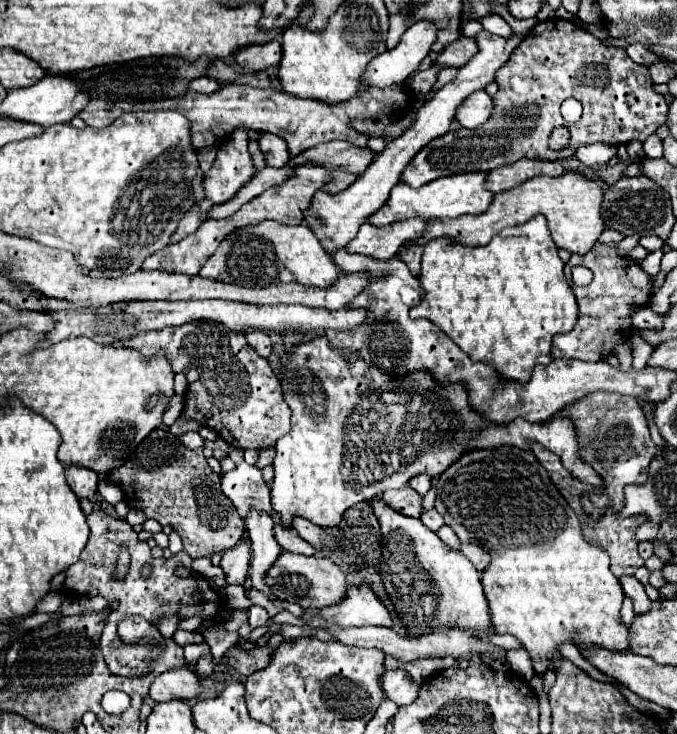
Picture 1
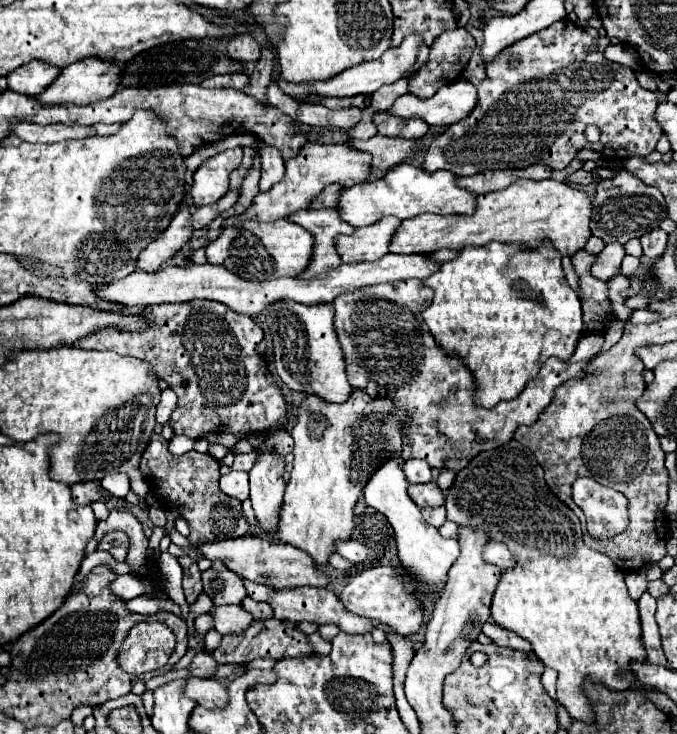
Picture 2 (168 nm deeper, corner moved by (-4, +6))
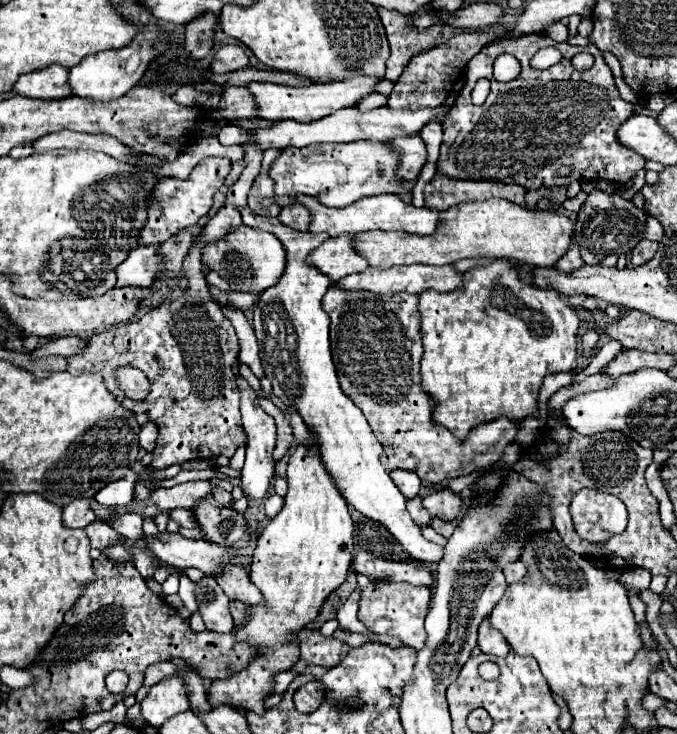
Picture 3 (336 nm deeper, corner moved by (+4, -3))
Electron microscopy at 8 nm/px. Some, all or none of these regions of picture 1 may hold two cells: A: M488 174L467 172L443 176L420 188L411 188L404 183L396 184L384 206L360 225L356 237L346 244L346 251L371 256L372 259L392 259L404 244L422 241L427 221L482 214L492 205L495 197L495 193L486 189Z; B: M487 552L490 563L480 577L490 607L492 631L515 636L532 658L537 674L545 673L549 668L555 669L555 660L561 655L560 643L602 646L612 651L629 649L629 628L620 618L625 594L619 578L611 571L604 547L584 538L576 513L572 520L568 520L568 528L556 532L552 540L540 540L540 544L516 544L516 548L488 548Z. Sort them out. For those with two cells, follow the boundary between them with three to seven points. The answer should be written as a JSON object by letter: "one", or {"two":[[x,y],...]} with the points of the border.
{"A":{"two":[[368,220],[376,225],[385,225],[413,216],[418,216],[426,221]]},"B":"one"}

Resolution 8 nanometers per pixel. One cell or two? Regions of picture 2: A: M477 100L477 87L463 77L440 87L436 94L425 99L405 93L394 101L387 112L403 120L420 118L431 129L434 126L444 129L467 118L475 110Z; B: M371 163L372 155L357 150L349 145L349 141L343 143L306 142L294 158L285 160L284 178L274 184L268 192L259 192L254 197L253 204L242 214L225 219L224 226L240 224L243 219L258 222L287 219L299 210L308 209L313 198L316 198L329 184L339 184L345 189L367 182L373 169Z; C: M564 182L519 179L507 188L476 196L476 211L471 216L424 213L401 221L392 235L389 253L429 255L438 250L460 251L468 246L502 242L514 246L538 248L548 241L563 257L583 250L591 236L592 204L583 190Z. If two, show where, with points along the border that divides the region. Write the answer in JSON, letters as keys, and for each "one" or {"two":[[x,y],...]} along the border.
{"A":"one","B":"one","C":"one"}

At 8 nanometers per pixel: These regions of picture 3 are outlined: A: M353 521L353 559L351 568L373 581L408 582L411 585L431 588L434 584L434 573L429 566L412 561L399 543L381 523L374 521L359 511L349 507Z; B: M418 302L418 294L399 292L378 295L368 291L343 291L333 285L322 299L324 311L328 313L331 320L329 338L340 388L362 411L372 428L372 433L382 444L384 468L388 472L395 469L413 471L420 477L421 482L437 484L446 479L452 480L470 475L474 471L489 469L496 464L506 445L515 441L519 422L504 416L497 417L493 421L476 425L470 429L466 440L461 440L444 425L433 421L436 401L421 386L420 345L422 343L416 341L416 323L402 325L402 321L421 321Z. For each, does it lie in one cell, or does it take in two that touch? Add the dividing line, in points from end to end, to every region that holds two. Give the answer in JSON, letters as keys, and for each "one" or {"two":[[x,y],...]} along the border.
{"A":{"two":[[354,553],[365,550],[388,560],[411,561]]},"B":"one"}

